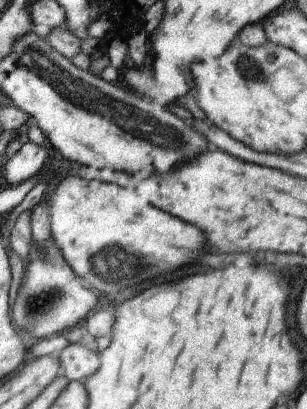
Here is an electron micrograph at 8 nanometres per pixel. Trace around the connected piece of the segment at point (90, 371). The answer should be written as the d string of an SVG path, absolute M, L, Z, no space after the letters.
M69 344L57 355L65 368L63 374L67 375L70 381L85 384L87 379L95 375L101 368L99 353L88 350L79 344Z

